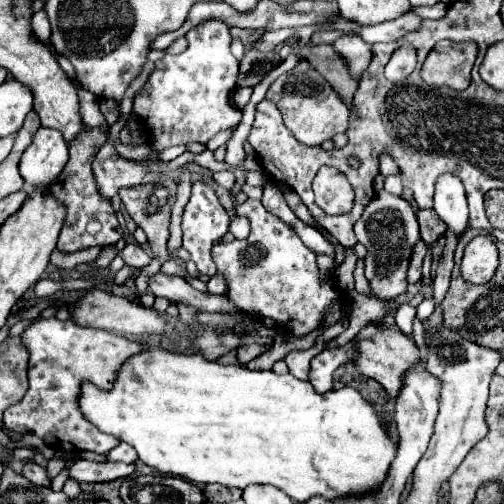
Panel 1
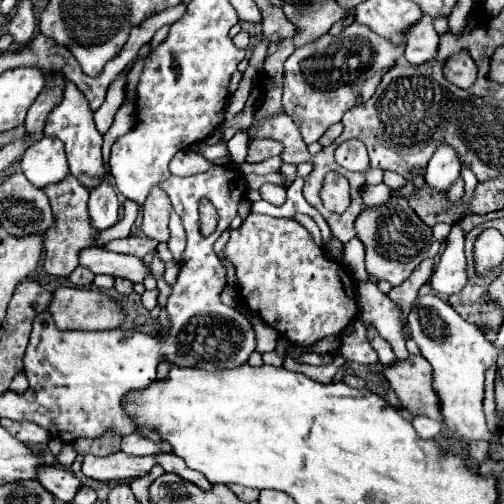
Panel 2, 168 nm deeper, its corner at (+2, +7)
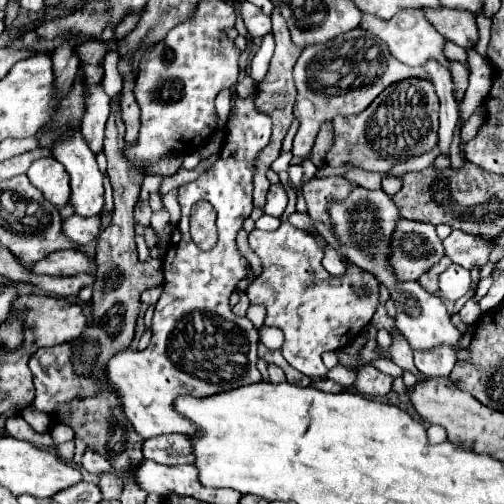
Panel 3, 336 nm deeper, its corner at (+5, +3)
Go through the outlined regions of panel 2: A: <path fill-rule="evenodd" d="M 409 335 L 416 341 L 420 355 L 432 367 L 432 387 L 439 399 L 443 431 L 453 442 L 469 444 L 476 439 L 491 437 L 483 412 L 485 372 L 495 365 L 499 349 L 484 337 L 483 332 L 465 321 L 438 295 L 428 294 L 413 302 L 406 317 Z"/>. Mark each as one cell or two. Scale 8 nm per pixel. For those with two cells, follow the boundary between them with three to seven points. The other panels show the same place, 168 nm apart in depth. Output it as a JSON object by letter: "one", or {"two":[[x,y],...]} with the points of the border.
{"A":"one"}

